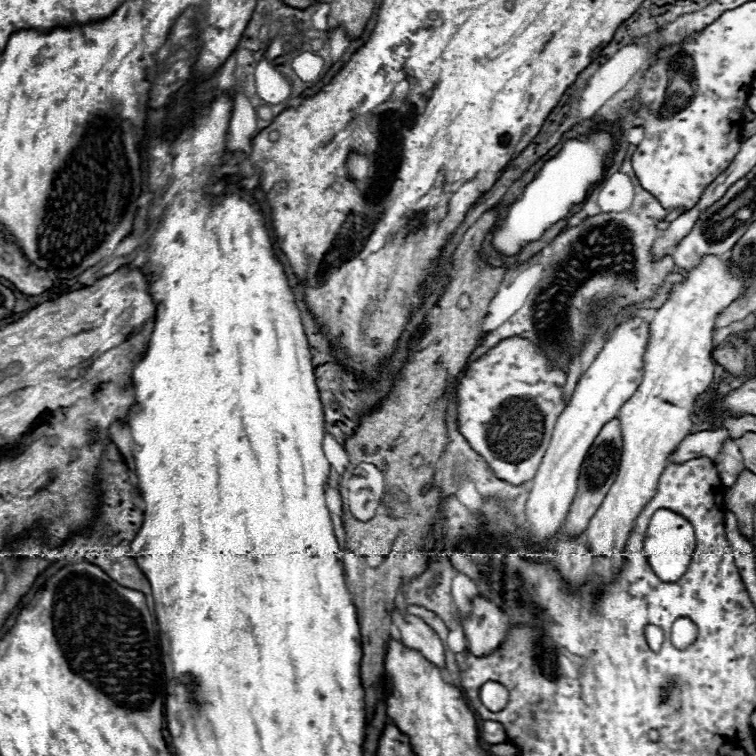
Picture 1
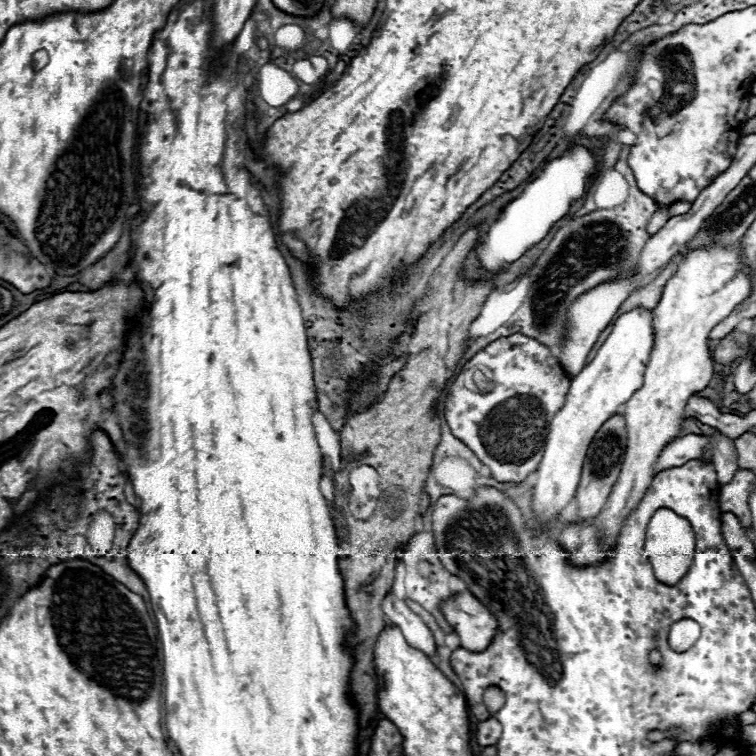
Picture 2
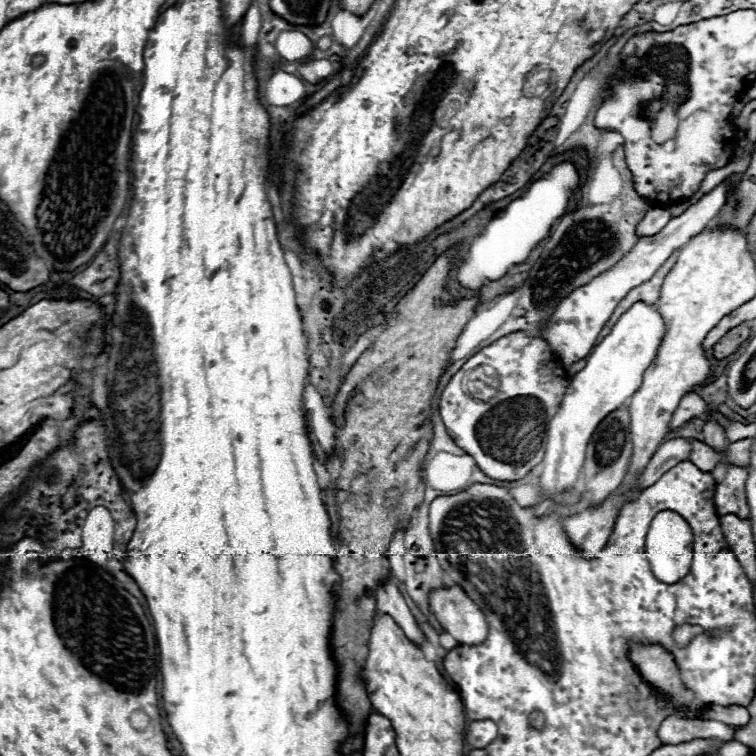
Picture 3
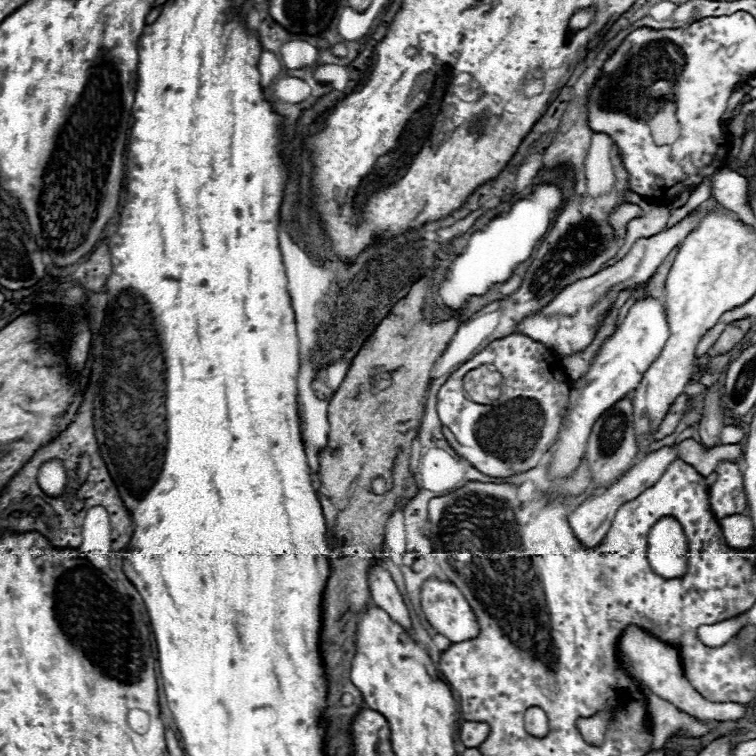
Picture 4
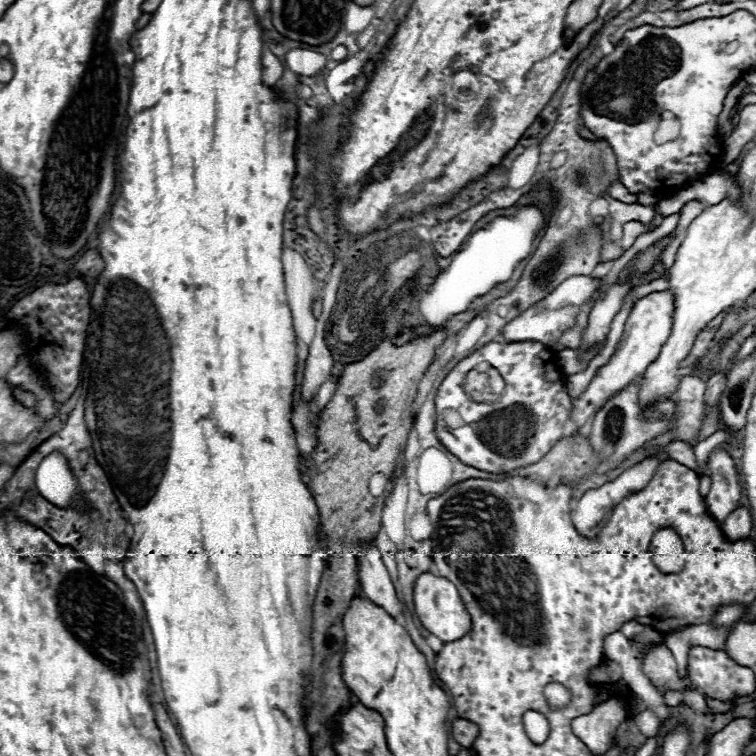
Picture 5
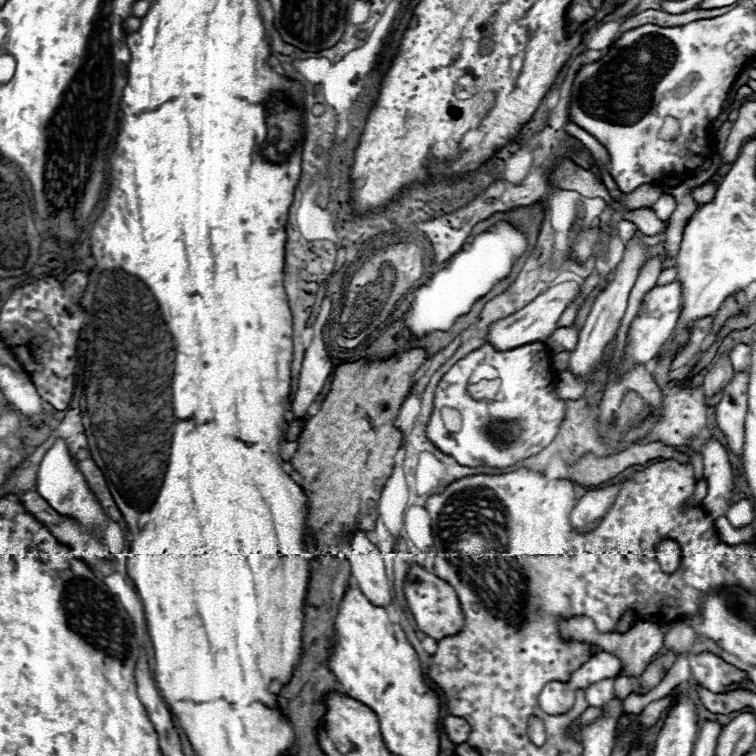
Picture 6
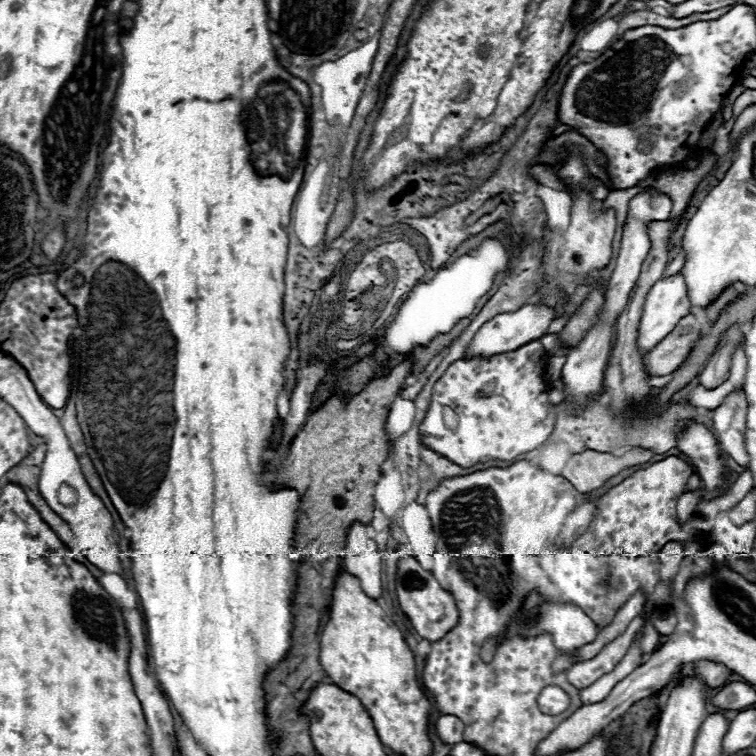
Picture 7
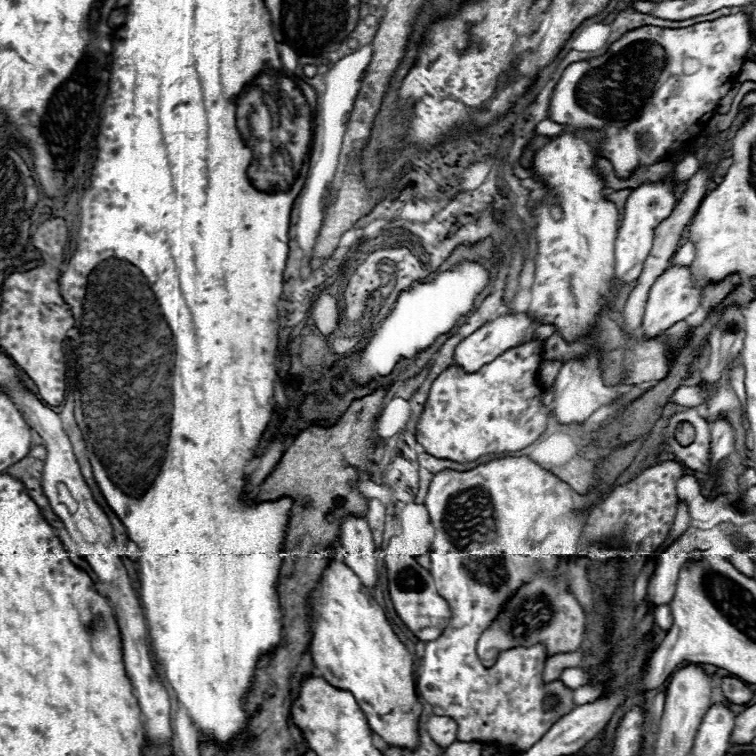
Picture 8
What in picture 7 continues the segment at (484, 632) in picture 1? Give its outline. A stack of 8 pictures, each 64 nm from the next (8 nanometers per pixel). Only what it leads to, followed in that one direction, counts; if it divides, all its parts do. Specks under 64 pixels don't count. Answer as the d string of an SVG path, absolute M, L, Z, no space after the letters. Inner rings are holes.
M402 556L398 562L398 578L396 578L396 592L398 592L398 600L400 600L400 608L402 612L410 618L414 630L426 638L426 640L440 640L444 634L448 634L448 630L452 630L458 622L458 610L456 610L456 602L452 598L450 592L446 592L436 578L424 570L418 560L410 558L410 556Z

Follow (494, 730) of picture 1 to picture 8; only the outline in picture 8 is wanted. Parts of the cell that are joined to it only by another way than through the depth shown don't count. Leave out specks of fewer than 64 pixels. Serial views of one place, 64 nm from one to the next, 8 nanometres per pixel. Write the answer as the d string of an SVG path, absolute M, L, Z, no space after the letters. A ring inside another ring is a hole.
M432 716L426 724L426 730L430 732L432 740L442 746L448 748L452 742L456 742L456 732L458 732L458 724L454 718L448 716Z

